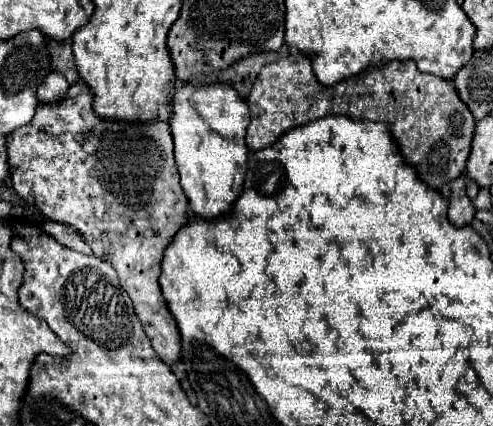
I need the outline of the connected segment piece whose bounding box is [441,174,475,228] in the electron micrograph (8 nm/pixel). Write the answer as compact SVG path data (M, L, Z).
M463 174L463 176L459 176L459 180L451 180L451 184L447 184L447 188L441 188L441 194L449 200L449 220L457 228L467 226L475 216L473 202L465 192L467 182L469 182L469 176Z

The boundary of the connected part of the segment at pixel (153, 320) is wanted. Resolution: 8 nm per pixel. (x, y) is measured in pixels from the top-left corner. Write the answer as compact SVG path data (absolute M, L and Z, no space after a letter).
M83 92L75 98L39 104L33 120L13 134L7 134L5 140L9 174L15 192L29 204L37 206L47 218L75 228L89 244L93 254L117 270L121 288L129 294L135 314L139 316L157 356L165 364L179 360L179 332L157 282L163 250L189 216L187 196L179 184L179 172L173 158L173 138L169 124L159 118L149 122L103 120L93 110L93 92Z

